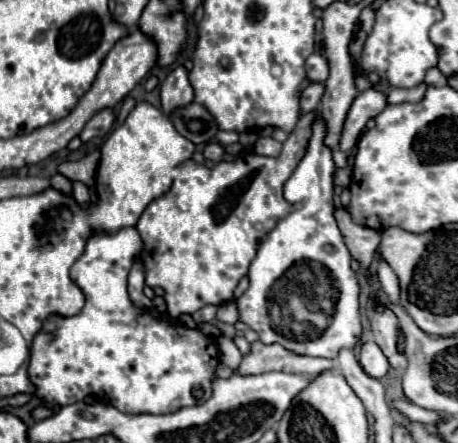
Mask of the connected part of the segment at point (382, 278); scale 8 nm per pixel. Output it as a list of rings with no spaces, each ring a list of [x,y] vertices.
[[[380,260],[380,266],[378,266],[378,282],[382,284],[382,290],[384,294],[388,296],[388,300],[392,304],[398,304],[398,298],[400,298],[400,286],[398,286],[398,276],[394,274],[394,270]]]

